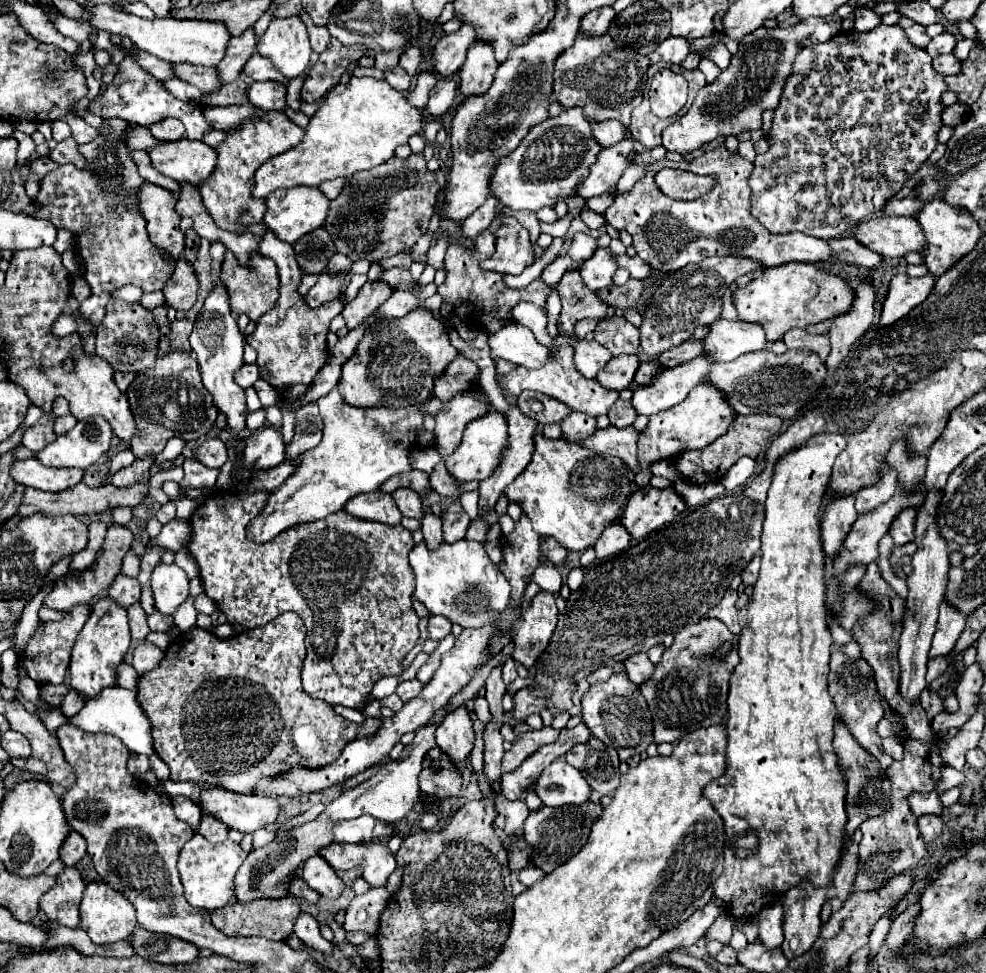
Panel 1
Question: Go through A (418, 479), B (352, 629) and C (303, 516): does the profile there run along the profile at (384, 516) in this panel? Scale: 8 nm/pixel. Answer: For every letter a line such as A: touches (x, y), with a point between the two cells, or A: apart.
A: touches (384, 491)
B: touches (372, 521)
C: touches (359, 494)

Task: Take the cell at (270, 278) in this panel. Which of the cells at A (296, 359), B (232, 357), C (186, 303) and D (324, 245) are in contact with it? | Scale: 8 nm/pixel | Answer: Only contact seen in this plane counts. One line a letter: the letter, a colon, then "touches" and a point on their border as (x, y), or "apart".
A: touches (277, 277)
B: touches (228, 300)
C: apart
D: apart

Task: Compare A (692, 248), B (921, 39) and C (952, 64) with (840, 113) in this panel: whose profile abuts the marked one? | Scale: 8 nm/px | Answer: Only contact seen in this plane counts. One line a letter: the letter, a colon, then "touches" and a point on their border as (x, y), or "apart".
A: touches (766, 227)
B: touches (908, 39)
C: touches (935, 70)

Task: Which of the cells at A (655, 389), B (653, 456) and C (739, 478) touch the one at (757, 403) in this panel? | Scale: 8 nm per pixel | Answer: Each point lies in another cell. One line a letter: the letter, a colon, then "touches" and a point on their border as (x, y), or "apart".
A: touches (707, 373)
B: touches (722, 394)
C: apart

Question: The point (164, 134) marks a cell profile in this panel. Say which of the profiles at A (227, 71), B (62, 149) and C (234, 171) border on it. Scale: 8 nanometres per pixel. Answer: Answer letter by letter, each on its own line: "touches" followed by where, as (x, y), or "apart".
A: apart
B: apart
C: apart

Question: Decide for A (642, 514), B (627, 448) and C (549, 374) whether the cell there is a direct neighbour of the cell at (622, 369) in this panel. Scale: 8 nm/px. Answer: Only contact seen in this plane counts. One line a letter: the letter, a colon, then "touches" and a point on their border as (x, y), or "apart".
A: apart
B: apart
C: touches (605, 387)

